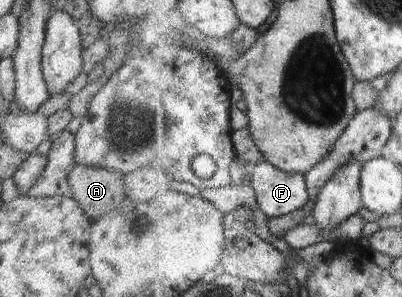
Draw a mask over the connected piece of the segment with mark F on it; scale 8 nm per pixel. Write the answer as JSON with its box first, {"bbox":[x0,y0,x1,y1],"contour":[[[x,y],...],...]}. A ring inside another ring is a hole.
{"bbox":[253,160,309,218],"contour":[[[268,160],[255,167],[253,185],[259,207],[269,218],[292,215],[309,205],[307,175],[282,171]]]}

